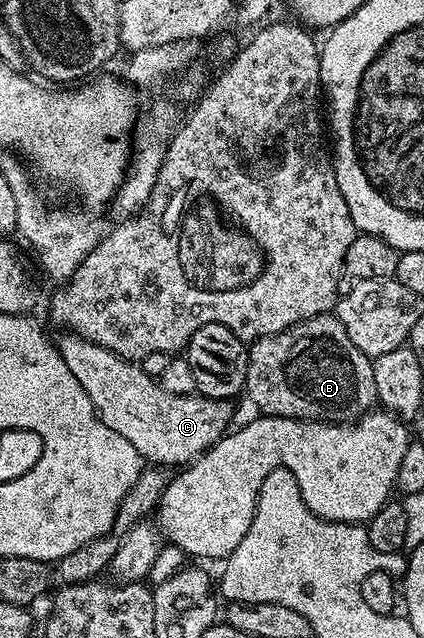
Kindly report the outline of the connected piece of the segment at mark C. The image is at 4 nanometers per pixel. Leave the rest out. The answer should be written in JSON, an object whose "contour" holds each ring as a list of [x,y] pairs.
{"contour":[[[72,332],[57,338],[56,348],[64,363],[68,363],[68,371],[76,375],[76,383],[84,387],[98,419],[112,427],[116,435],[124,435],[124,439],[136,447],[143,462],[160,467],[185,467],[212,448],[231,428],[234,409],[229,400],[201,395],[172,395],[172,391],[164,391],[161,383],[148,376],[141,364],[117,357],[112,351]]]}

